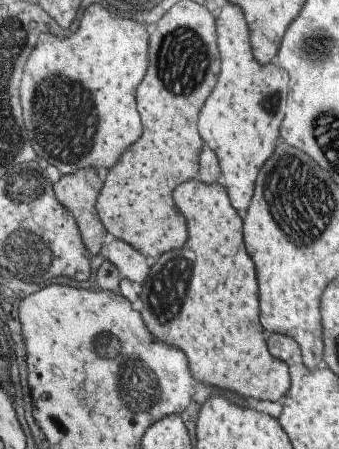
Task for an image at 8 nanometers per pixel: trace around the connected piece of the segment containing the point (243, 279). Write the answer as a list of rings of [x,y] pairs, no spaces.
[[[185,181],[173,189],[173,203],[187,221],[187,241],[181,249],[165,251],[149,267],[147,277],[141,283],[138,297],[142,307],[139,315],[147,331],[157,335],[163,343],[179,347],[187,355],[191,377],[195,383],[207,383],[213,387],[233,391],[237,395],[257,401],[276,401],[289,389],[288,369],[283,361],[273,359],[267,353],[263,331],[257,319],[257,285],[253,263],[245,253],[241,241],[241,219],[231,207],[224,186],[203,185],[199,181]]]

